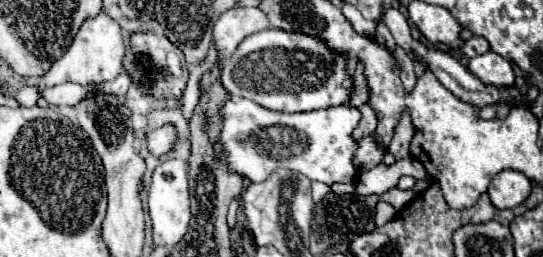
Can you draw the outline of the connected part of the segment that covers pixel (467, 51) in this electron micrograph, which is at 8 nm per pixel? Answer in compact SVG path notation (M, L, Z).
M472 37L468 41L462 43L462 49L460 49L466 57L474 57L474 55L482 55L486 51L490 51L490 45L486 43L486 39L482 37Z

